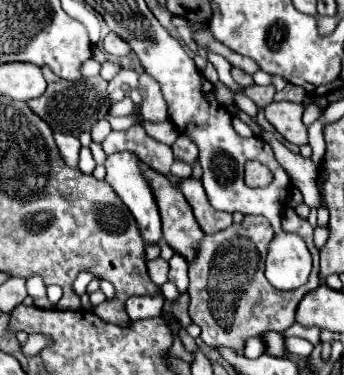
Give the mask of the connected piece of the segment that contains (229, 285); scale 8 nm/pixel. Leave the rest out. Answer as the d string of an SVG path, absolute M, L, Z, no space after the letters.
M292 207L282 213L282 229L302 237L312 253L312 271L308 282L294 291L278 291L264 277L264 259L272 241L272 227L264 217L244 217L240 225L230 225L214 235L204 235L194 261L190 263L190 319L202 327L202 341L212 347L228 347L242 353L248 337L264 331L284 333L294 323L296 305L300 299L320 285L318 281L319 250L312 243L312 225L300 219Z

